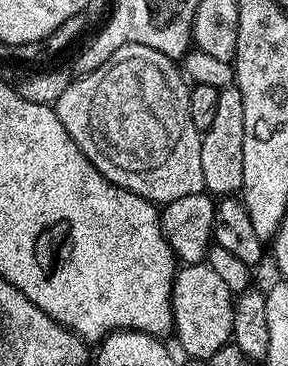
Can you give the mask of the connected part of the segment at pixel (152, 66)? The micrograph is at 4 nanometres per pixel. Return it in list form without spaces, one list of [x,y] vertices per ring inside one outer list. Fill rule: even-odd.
[[[126,43],[121,45],[93,73],[72,78],[55,104],[57,117],[65,125],[65,133],[73,137],[77,149],[89,157],[89,161],[104,177],[121,189],[129,189],[150,203],[166,205],[181,197],[200,194],[204,190],[201,177],[202,134],[189,117],[189,93],[191,87],[176,60],[149,45]]]

